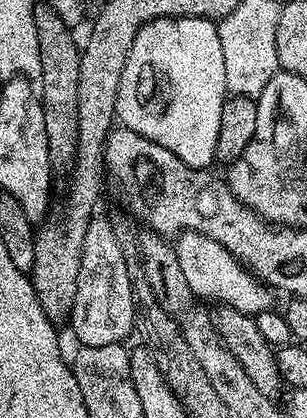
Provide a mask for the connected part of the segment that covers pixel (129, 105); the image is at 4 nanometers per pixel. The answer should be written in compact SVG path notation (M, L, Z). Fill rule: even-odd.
M161 17L146 22L131 43L117 92L116 120L122 126L167 147L193 169L209 169L215 161L219 115L227 96L223 49L216 24L207 17Z

